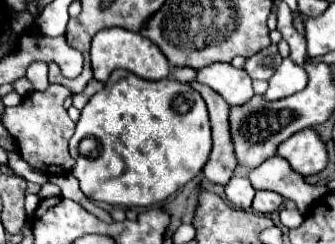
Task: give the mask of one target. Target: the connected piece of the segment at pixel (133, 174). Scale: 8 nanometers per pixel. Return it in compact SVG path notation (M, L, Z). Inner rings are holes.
M118 69L110 75L106 87L98 91L82 109L76 133L70 139L70 155L76 161L72 175L80 181L82 193L94 201L122 207L150 207L164 201L194 179L206 165L210 149L212 139L206 103L188 83L168 77L160 81L146 81L130 71ZM84 141L94 141L94 149L82 145Z

